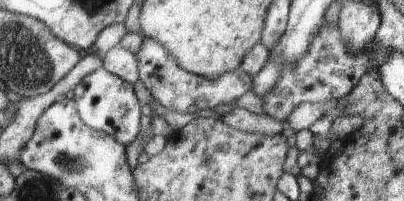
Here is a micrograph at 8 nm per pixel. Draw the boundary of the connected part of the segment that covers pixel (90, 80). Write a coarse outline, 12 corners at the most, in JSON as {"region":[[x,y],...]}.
{"region":[[104,66],[73,94],[80,119],[123,146],[140,134],[133,85]]}

